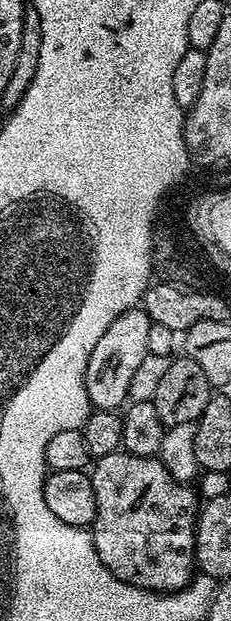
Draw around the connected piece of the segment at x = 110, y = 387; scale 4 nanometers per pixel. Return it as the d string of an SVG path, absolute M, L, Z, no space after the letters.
M141 307L129 309L110 324L108 331L104 331L104 339L100 339L96 347L92 347L92 355L85 363L86 390L94 409L117 410L127 404L132 375L136 375L136 367L144 363L148 353L148 331L151 324L145 309Z

